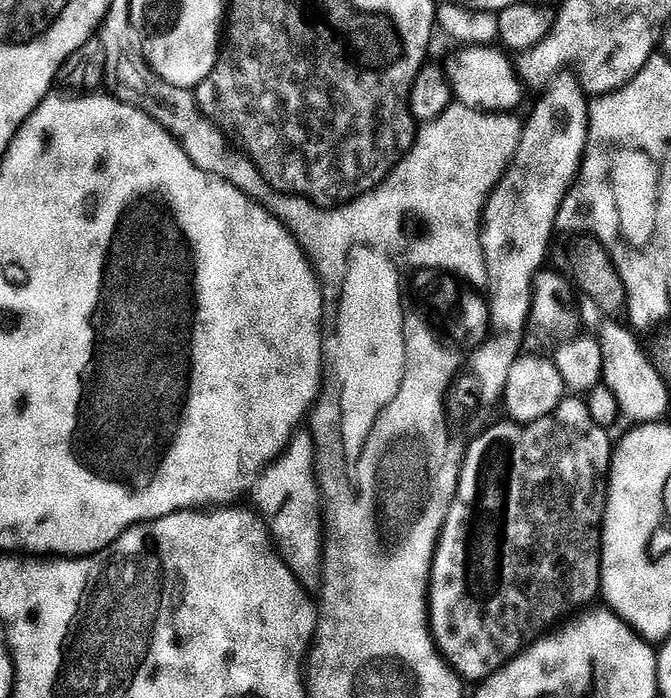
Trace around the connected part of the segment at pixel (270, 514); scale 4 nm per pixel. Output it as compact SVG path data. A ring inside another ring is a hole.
M311 431L294 433L281 456L260 473L255 492L255 507L272 533L276 551L295 574L301 588L312 594L319 593L324 584L326 525L322 519L322 493L316 471L316 443Z

